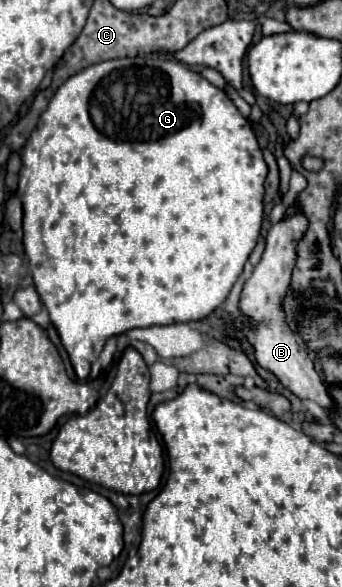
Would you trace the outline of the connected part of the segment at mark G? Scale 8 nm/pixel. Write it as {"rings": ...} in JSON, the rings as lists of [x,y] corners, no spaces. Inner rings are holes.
{"rings":[[[138,55],[102,61],[82,69],[58,87],[56,95],[48,103],[48,109],[40,115],[36,131],[30,135],[22,150],[17,194],[23,207],[22,244],[25,259],[32,269],[34,287],[40,295],[40,301],[50,313],[50,321],[56,327],[80,381],[90,375],[92,363],[98,359],[106,339],[112,335],[134,327],[206,319],[216,307],[224,303],[258,241],[264,215],[264,179],[268,173],[262,150],[247,119],[240,115],[230,97],[222,89],[216,89],[212,83],[208,83],[200,73],[187,67],[190,66],[166,55]]]}

